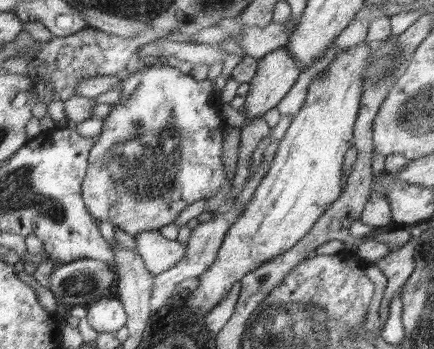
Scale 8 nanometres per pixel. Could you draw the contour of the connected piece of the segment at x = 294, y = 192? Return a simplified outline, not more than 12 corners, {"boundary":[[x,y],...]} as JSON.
{"boundary":[[372,43],[313,78],[181,318],[303,241],[340,198]]}

